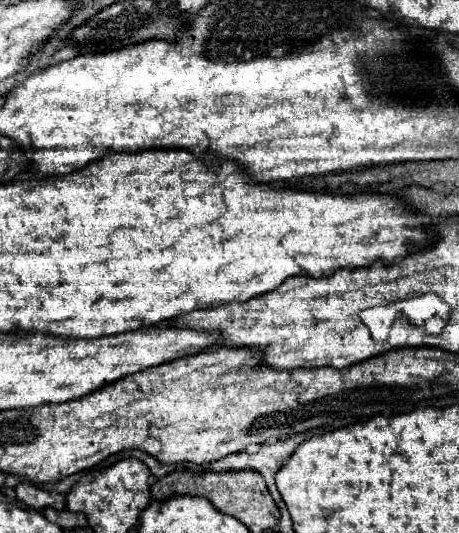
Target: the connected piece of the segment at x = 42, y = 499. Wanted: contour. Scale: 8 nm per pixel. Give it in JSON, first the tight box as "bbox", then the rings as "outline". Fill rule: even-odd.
{"bbox":[16,481,64,511],"outline":[[[22,481],[16,485],[16,497],[26,503],[30,509],[42,511],[46,507],[54,507],[56,511],[62,511],[64,505],[64,495],[58,495],[54,491],[44,491],[36,485],[32,485],[30,481]]]}

